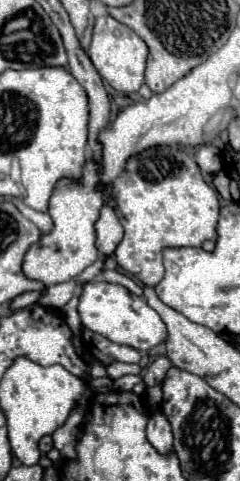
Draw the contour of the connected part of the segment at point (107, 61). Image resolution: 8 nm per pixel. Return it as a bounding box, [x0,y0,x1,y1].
[88,16,148,92]

